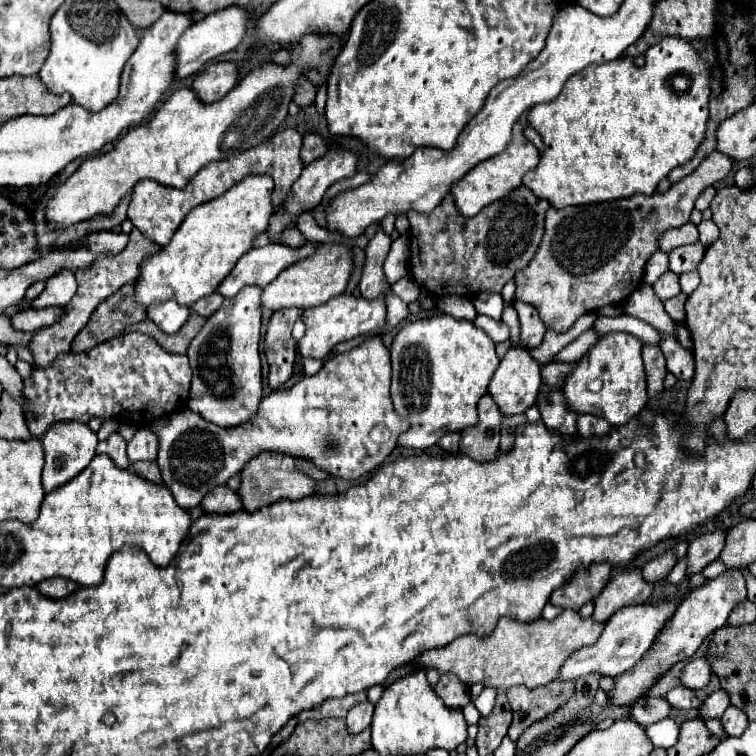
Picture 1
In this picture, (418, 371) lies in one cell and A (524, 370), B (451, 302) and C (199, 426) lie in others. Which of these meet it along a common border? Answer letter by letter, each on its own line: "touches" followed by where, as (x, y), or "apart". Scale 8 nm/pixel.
A: touches (492, 376)
B: touches (454, 317)
C: touches (392, 400)

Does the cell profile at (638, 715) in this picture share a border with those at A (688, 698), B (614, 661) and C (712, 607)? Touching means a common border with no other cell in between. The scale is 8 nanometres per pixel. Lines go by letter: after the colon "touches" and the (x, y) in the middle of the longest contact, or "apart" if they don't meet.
A: touches (667, 702)
B: apart
C: touches (639, 699)

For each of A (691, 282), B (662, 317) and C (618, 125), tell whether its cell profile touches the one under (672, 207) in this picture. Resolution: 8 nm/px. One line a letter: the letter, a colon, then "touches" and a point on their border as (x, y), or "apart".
A: apart
B: touches (632, 292)
C: touches (603, 201)

